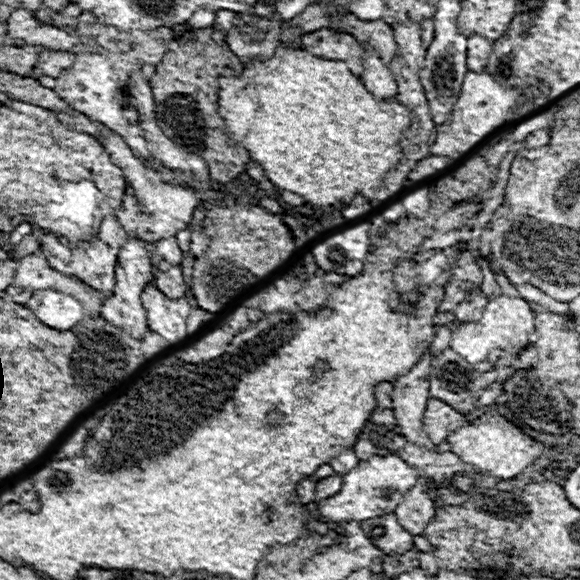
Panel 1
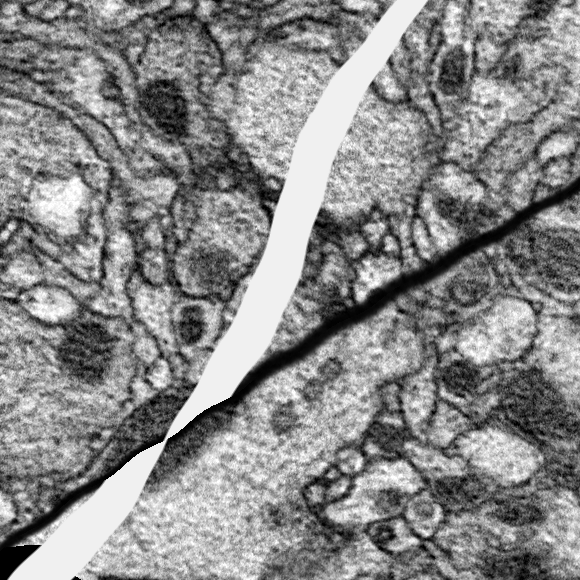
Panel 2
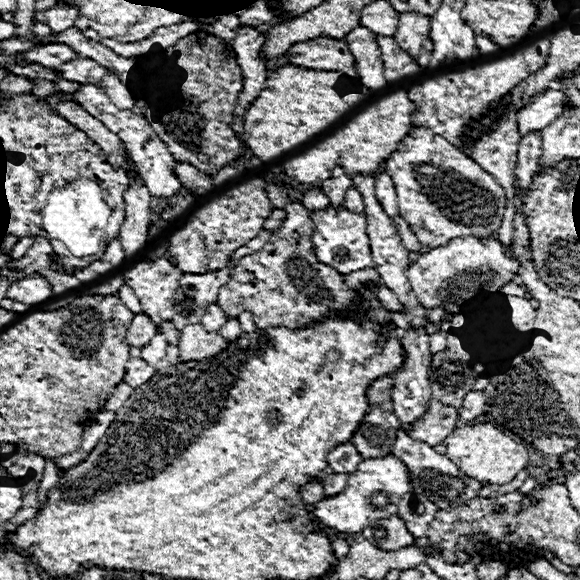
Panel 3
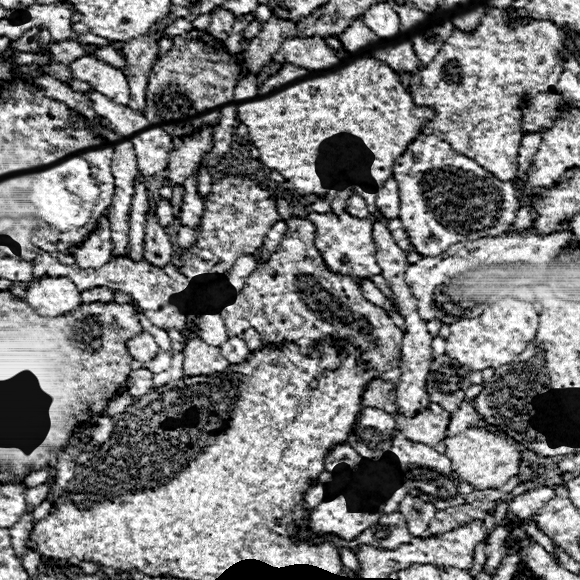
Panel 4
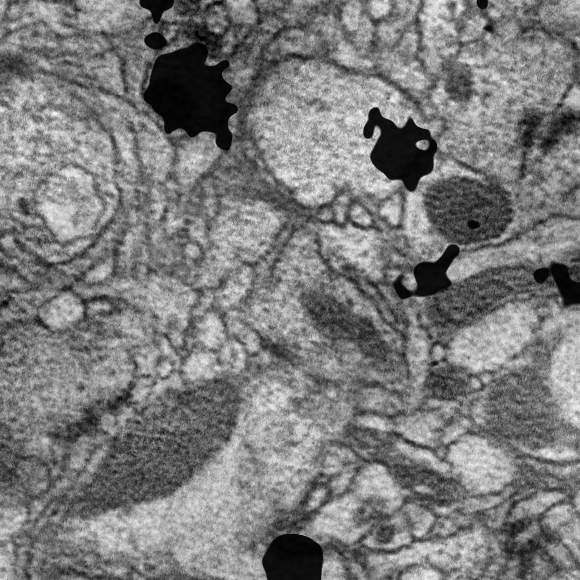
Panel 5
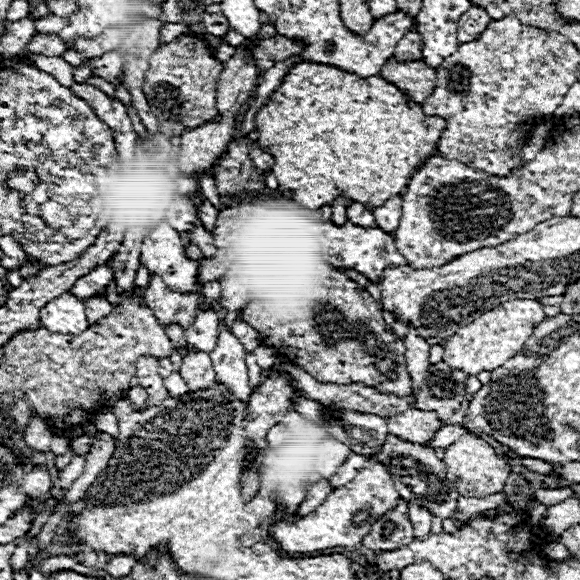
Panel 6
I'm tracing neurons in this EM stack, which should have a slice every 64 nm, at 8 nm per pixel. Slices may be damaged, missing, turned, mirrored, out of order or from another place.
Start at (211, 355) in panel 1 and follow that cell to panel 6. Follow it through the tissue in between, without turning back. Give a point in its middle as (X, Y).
(197, 370)

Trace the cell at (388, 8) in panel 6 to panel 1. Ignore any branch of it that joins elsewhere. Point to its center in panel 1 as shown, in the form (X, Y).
(366, 3)

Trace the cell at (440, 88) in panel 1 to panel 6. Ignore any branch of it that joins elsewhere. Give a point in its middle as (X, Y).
(437, 23)

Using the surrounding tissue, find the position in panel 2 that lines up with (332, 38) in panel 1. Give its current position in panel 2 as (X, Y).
(315, 27)

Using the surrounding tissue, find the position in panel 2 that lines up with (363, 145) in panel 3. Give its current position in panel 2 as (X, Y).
(398, 188)

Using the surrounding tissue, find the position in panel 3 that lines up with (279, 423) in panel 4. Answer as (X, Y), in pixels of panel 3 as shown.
(275, 416)

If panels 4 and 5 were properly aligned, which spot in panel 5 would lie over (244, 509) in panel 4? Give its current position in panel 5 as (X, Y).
(246, 513)

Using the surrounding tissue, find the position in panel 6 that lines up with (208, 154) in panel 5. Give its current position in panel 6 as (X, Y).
(208, 154)

